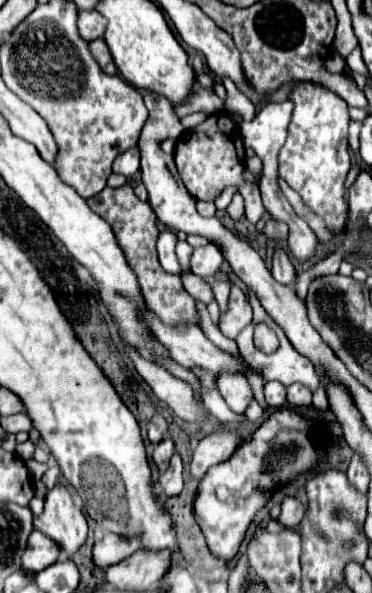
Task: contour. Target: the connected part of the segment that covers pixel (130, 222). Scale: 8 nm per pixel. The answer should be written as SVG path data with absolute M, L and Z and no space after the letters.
M130 185L112 189L106 187L98 195L88 199L90 209L100 215L114 231L116 241L120 249L124 251L124 257L132 271L138 277L138 285L142 289L144 301L150 311L154 311L158 317L162 317L164 323L178 323L178 321L188 321L188 323L198 323L198 313L194 307L194 299L188 295L188 291L182 285L180 275L166 273L156 257L156 239L158 239L158 225L156 225L156 215L152 207L144 201L140 201L134 195L134 189Z

